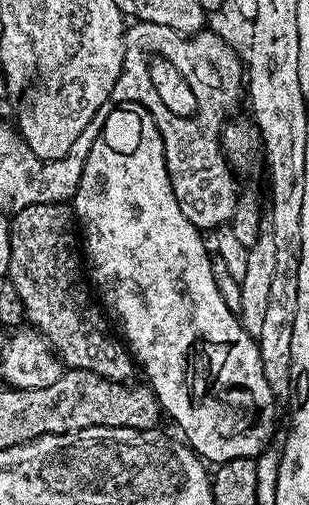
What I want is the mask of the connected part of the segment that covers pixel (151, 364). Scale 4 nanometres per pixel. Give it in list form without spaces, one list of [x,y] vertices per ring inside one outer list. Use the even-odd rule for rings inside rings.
[[[125,103],[109,112],[109,116],[104,120],[100,134],[95,139],[88,158],[84,162],[81,184],[73,199],[73,213],[81,227],[81,246],[85,251],[85,262],[89,267],[90,281],[97,287],[97,294],[101,302],[101,297],[103,297],[104,303],[102,302],[102,305],[112,315],[115,313],[119,317],[119,322],[123,325],[124,335],[122,334],[122,337],[125,339],[134,361],[138,363],[141,370],[147,373],[148,379],[146,378],[146,381],[151,390],[155,392],[162,413],[166,417],[168,414],[179,425],[180,432],[184,434],[182,437],[185,439],[186,445],[190,446],[200,458],[211,464],[228,462],[235,457],[255,458],[262,454],[272,445],[271,437],[275,434],[275,417],[278,416],[279,410],[275,407],[278,405],[277,399],[273,396],[273,388],[269,388],[269,380],[265,380],[265,368],[261,368],[258,341],[243,327],[238,317],[233,312],[229,312],[229,308],[225,308],[225,300],[221,300],[221,292],[217,292],[217,284],[213,280],[213,272],[211,271],[212,255],[209,253],[208,243],[207,246],[203,243],[204,235],[200,229],[191,224],[178,208],[177,199],[170,186],[169,172],[166,170],[166,158],[163,155],[161,136],[158,134],[157,124],[154,123],[153,116],[145,108],[137,103]]]

